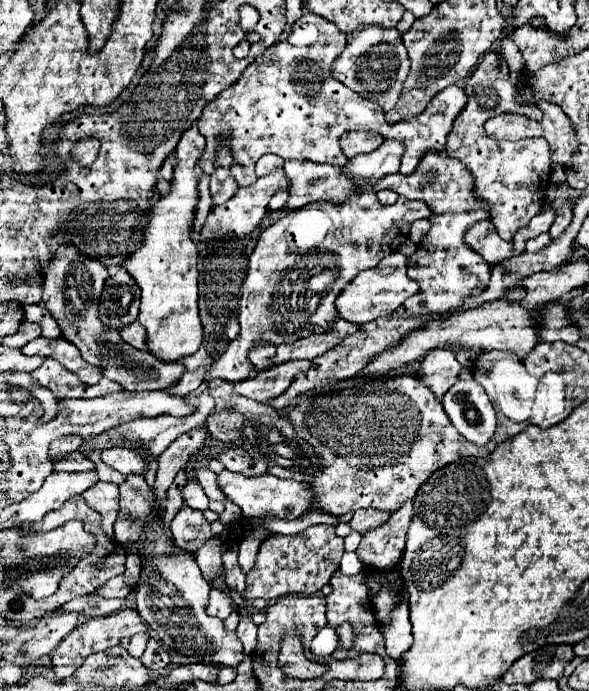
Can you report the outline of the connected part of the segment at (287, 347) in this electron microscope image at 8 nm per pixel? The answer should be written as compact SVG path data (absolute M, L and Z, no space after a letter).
M343 318L335 320L335 328L321 332L321 334L311 334L303 340L291 342L291 344L279 344L275 356L273 356L273 364L283 364L289 360L313 360L321 354L325 354L327 350L335 348L337 344L341 344L349 332L359 330L357 324L351 324Z

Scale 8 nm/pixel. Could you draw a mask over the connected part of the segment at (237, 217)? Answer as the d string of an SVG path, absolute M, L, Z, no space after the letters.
M277 170L277 172L271 172L271 174L263 176L263 178L257 178L257 182L253 182L253 184L247 186L247 188L239 188L237 194L235 194L229 202L225 202L225 204L221 204L221 206L215 206L215 208L209 212L205 224L203 224L203 228L201 228L201 232L199 232L201 242L207 244L207 242L213 242L213 240L217 240L217 238L221 238L221 236L227 236L227 234L233 234L233 236L237 236L237 238L243 238L243 236L251 234L251 232L259 226L259 222L263 220L263 216L265 216L265 212L267 212L267 204L269 204L267 200L269 200L277 190L287 190L287 186L289 186L289 184L287 184L285 172L283 172L283 170Z

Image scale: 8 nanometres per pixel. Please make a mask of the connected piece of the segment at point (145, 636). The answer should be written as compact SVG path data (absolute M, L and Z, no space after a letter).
M143 632L143 634L135 634L135 636L131 638L131 644L127 646L127 652L129 652L131 656L139 658L139 656L143 654L143 650L145 650L145 644L147 644L147 640L149 640L149 632Z

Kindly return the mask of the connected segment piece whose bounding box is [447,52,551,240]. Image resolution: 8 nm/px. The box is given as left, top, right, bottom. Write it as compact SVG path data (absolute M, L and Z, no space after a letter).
M489 52L481 64L473 70L465 84L469 96L465 110L455 118L455 124L447 136L447 154L465 164L475 182L475 196L489 206L491 222L501 238L511 240L519 228L525 228L529 220L541 212L545 190L551 178L551 152L543 138L523 138L517 142L487 138L483 124L487 118L499 112L521 112L531 120L541 121L543 113L537 106L517 102L519 88L509 80L509 68L503 58Z

